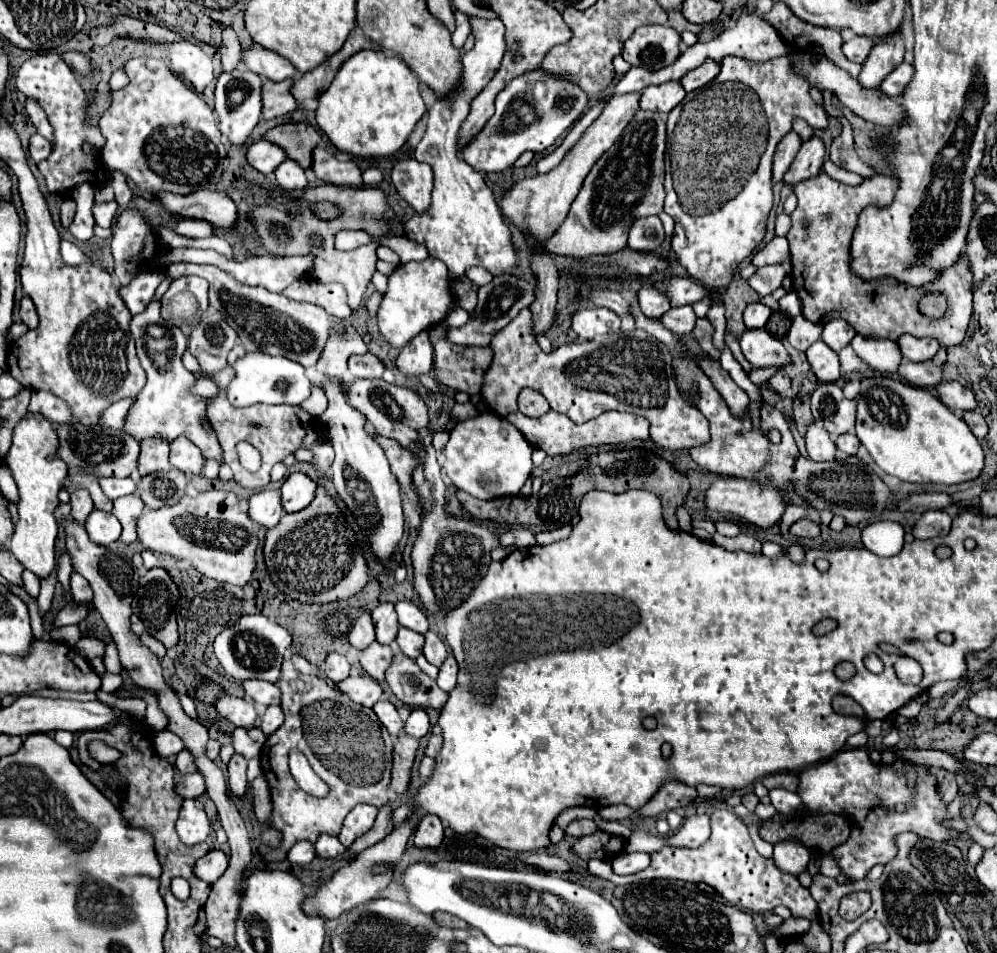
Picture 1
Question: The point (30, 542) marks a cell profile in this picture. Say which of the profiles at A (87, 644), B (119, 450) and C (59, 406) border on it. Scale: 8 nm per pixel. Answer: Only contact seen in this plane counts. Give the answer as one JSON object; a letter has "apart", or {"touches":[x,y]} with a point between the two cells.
{"A":"apart","B":{"touches":[57,451]},"C":{"touches":[42,416]}}

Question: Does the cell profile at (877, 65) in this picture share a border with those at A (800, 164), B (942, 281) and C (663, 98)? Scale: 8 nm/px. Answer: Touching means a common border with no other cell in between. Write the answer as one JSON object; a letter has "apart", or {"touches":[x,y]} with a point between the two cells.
{"A":"apart","B":"apart","C":"apart"}

